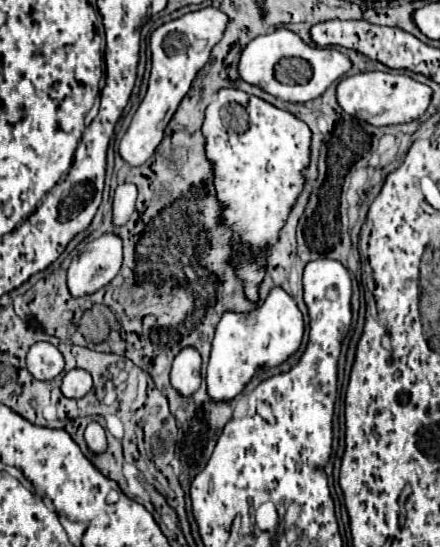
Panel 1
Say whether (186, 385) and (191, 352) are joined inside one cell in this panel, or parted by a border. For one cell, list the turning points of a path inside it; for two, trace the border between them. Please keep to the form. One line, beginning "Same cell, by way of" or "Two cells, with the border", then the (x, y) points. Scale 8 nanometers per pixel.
Same cell, by way of (186, 369)

